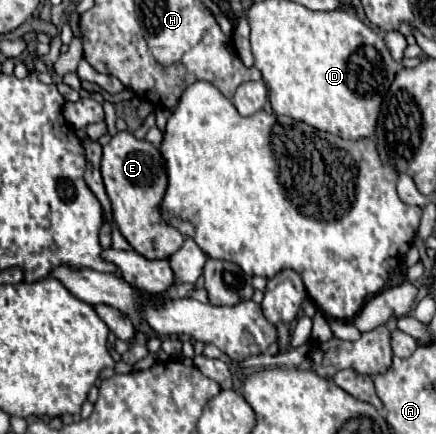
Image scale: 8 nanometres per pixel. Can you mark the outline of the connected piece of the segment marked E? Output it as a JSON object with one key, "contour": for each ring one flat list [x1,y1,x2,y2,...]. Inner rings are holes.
{"contour":[[118,132,104,144,102,178,112,202,114,220,128,244,150,260,170,258,184,242,184,236,170,228,160,216,160,202,166,190,166,168,156,146,136,140,130,132]]}

